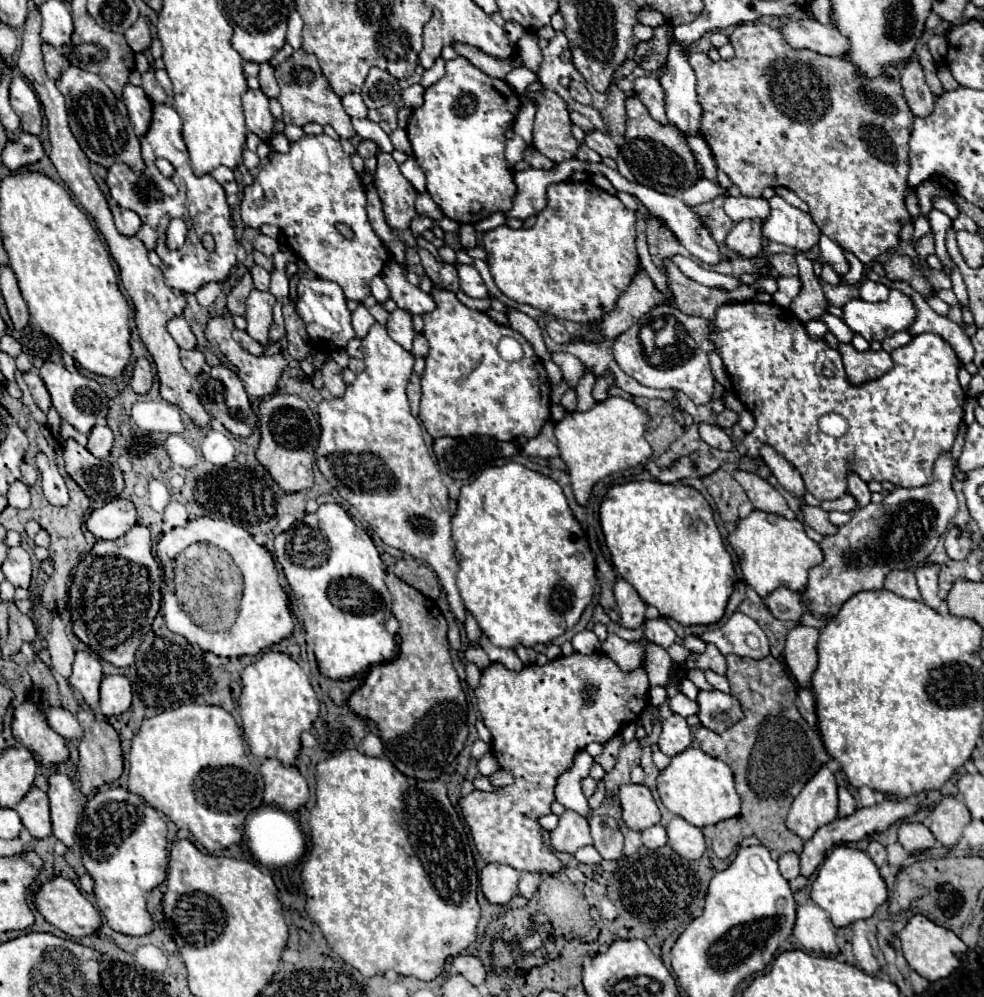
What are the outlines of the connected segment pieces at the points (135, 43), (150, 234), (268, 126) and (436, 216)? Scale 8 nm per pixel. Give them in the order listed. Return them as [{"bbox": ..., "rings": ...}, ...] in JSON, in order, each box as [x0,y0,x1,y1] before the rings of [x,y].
[{"bbox":[124,16,152,52],"rings":[[[142,16],[124,32],[124,36],[126,36],[126,42],[130,44],[130,48],[134,52],[144,52],[150,46],[150,42],[152,42],[148,24],[146,24],[146,20]]]},{"bbox":[136,224,158,250],"rings":[[[142,224],[142,226],[140,226],[140,230],[136,232],[136,238],[142,240],[142,242],[146,244],[148,250],[154,250],[154,248],[156,248],[156,240],[158,240],[158,236],[156,236],[156,232],[154,232],[148,224]]]},{"bbox":[242,90,274,140],"rings":[[[248,90],[242,96],[242,106],[244,106],[248,128],[256,136],[266,140],[272,132],[272,126],[274,126],[274,118],[268,110],[268,96],[262,90]]]},{"bbox":[420,192,444,220],"rings":[[[428,192],[420,194],[420,216],[426,216],[426,218],[430,218],[430,220],[440,220],[440,218],[444,218],[440,206],[428,196]]]}]

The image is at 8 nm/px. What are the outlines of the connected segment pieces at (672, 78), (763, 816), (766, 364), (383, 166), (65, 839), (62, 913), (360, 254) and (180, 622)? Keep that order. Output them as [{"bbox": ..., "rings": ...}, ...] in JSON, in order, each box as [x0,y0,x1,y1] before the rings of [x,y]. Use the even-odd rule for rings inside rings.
[{"bbox":[658,42,702,138],"rings":[[[674,42],[670,46],[668,64],[658,76],[666,92],[668,120],[678,128],[684,138],[700,136],[702,106],[698,104],[694,90],[696,76],[692,72],[692,66],[688,64],[688,54],[684,52],[682,44]]]},{"bbox":[696,654,830,860],"rings":[[[728,654],[726,662],[726,678],[730,682],[732,696],[736,696],[742,704],[744,718],[726,728],[722,734],[700,726],[696,730],[696,738],[704,752],[724,760],[732,768],[738,796],[742,800],[742,812],[740,816],[716,824],[712,850],[718,858],[728,858],[734,846],[738,846],[744,838],[756,836],[770,850],[774,860],[786,852],[800,854],[804,842],[788,832],[786,814],[806,782],[830,762],[830,756],[826,754],[820,736],[800,716],[794,704],[796,686],[786,674],[786,668],[774,656],[748,660]]]},{"bbox":[708,302,966,502],"rings":[[[734,302],[734,304],[724,304],[724,306],[720,306],[720,308],[716,310],[714,320],[708,322],[708,330],[710,330],[710,338],[712,338],[714,346],[716,346],[716,352],[718,352],[720,358],[724,360],[724,366],[726,366],[726,370],[728,370],[728,374],[730,374],[732,388],[734,388],[736,396],[738,396],[740,402],[754,414],[754,420],[756,420],[754,430],[752,430],[750,434],[746,434],[746,438],[744,438],[744,442],[742,442],[744,448],[746,448],[746,454],[748,454],[750,458],[754,458],[756,462],[764,462],[762,456],[760,456],[760,448],[762,448],[764,444],[772,446],[782,458],[786,458],[786,460],[800,472],[800,476],[802,476],[802,480],[804,480],[804,484],[806,484],[806,492],[810,492],[810,494],[812,494],[814,498],[818,498],[820,502],[822,502],[822,500],[836,500],[836,498],[840,498],[840,496],[844,496],[844,494],[848,492],[848,474],[850,474],[850,470],[852,470],[854,474],[858,474],[864,482],[872,482],[872,480],[884,482],[884,480],[888,480],[888,482],[892,482],[892,484],[896,484],[896,486],[904,486],[904,488],[926,486],[926,484],[932,482],[932,470],[934,470],[936,458],[938,458],[942,452],[948,452],[948,450],[952,448],[952,444],[954,444],[954,438],[956,438],[956,434],[958,434],[958,428],[960,428],[960,424],[962,424],[964,402],[966,402],[966,396],[964,396],[960,384],[958,384],[958,370],[962,368],[962,364],[960,364],[958,356],[954,354],[952,346],[950,346],[946,340],[942,340],[940,336],[936,336],[936,334],[918,334],[918,336],[914,336],[914,340],[912,340],[910,344],[906,344],[906,346],[902,346],[902,348],[898,348],[898,350],[892,352],[892,362],[894,362],[894,366],[892,366],[890,372],[886,372],[884,376],[880,376],[880,378],[876,378],[876,380],[868,380],[868,382],[856,386],[856,384],[852,384],[852,382],[846,378],[840,352],[834,350],[834,348],[830,348],[830,346],[824,342],[824,338],[818,338],[818,340],[810,338],[810,336],[806,334],[804,324],[792,314],[790,308],[782,308],[782,306],[772,304],[772,302],[770,302],[770,304],[764,304],[764,302]],[[822,368],[830,368],[830,370],[834,372],[834,376],[832,376],[832,378],[822,376]],[[830,412],[836,412],[836,414],[844,416],[846,422],[848,422],[848,430],[846,430],[846,434],[840,436],[840,438],[828,436],[828,434],[824,434],[824,432],[818,428],[820,416],[830,414]]]},{"bbox":[374,154,418,230],"rings":[[[378,154],[378,168],[374,174],[374,186],[384,204],[384,216],[390,228],[406,230],[416,216],[414,202],[418,192],[414,186],[402,176],[392,154]]]},{"bbox":[48,772,84,848],"rings":[[[52,772],[48,776],[48,798],[52,814],[52,834],[70,848],[74,844],[74,832],[80,822],[80,814],[84,810],[72,778],[64,772]]]},{"bbox":[36,878,102,938],"rings":[[[52,878],[36,894],[36,908],[42,916],[72,938],[94,934],[102,918],[98,910],[68,878]]]},{"bbox":[240,134,390,302],"rings":[[[326,134],[302,136],[300,140],[290,144],[290,150],[286,154],[274,152],[274,156],[270,156],[268,162],[262,166],[254,184],[244,188],[240,214],[242,214],[244,224],[250,228],[260,228],[262,224],[278,226],[284,232],[294,254],[298,254],[320,280],[336,282],[344,290],[346,298],[356,300],[356,302],[364,300],[370,294],[372,278],[378,276],[384,264],[390,260],[388,250],[384,248],[382,240],[376,236],[376,232],[368,224],[366,192],[364,192],[360,176],[350,164],[350,156],[342,150],[338,140],[332,140]],[[336,222],[348,224],[354,230],[354,238],[346,240],[336,230]]]},{"bbox":[156,516,294,658],"rings":[[[200,516],[196,520],[188,520],[186,526],[174,528],[172,532],[164,534],[160,542],[156,544],[156,556],[164,570],[164,590],[162,590],[162,612],[166,628],[184,636],[190,644],[198,644],[206,652],[214,652],[216,656],[226,658],[240,658],[240,656],[256,656],[262,648],[268,648],[272,644],[278,644],[280,640],[288,638],[294,632],[294,618],[288,606],[288,594],[282,590],[278,580],[278,570],[274,566],[272,554],[254,542],[254,536],[246,532],[244,528],[236,524],[228,524],[224,520],[212,520],[208,516]],[[208,540],[232,554],[236,560],[236,566],[240,568],[244,576],[244,596],[240,602],[240,614],[236,618],[236,624],[226,632],[206,632],[200,626],[196,626],[186,612],[180,608],[176,596],[174,596],[174,576],[172,576],[172,562],[174,558],[190,544]]]}]

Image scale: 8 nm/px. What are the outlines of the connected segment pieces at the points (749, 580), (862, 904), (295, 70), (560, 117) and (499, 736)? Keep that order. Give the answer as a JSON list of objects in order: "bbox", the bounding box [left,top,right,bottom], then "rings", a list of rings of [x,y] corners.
[{"bbox":[728,510,824,596],"rings":[[[760,510],[740,518],[736,530],[728,536],[728,542],[740,558],[744,582],[752,586],[760,596],[768,596],[780,586],[786,586],[792,592],[804,590],[808,582],[808,570],[820,564],[824,558],[820,546],[806,536],[804,524],[800,520],[786,520],[782,516]]]},{"bbox":[810,846,888,928],"rings":[[[836,846],[830,856],[826,856],[822,868],[816,874],[816,880],[812,882],[812,890],[810,890],[812,900],[824,908],[830,918],[832,924],[836,928],[848,926],[856,920],[866,920],[874,914],[874,910],[886,902],[888,898],[888,890],[886,884],[878,872],[878,866],[870,860],[870,856],[866,852],[848,848],[848,846]]]},{"bbox":[276,48,354,138],"rings":[[[302,48],[296,50],[288,60],[278,64],[276,78],[280,84],[278,100],[284,108],[284,114],[282,114],[284,124],[296,124],[296,126],[304,126],[306,122],[318,122],[322,126],[330,124],[338,132],[340,138],[352,138],[354,136],[350,116],[344,112],[340,98],[332,92],[328,80],[324,78],[316,56],[304,52]]]},{"bbox":[524,82,580,162],"rings":[[[532,82],[526,90],[524,96],[536,106],[536,118],[534,118],[534,140],[532,146],[536,150],[540,150],[544,156],[548,156],[554,162],[562,162],[568,158],[574,158],[580,146],[576,142],[576,138],[572,136],[570,128],[572,128],[572,120],[570,120],[570,108],[568,104],[550,88],[542,86],[540,82]]]},{"bbox":[458,652,650,874],"rings":[[[574,652],[572,656],[560,656],[546,666],[526,666],[522,672],[508,670],[502,664],[490,664],[490,668],[482,672],[480,686],[476,688],[478,710],[482,714],[482,722],[492,734],[492,754],[496,756],[500,768],[508,770],[514,778],[510,786],[496,788],[494,792],[472,790],[458,802],[466,824],[470,826],[474,846],[486,864],[498,862],[508,864],[518,872],[536,874],[560,872],[562,864],[556,854],[544,844],[544,828],[538,822],[540,816],[550,814],[550,804],[556,800],[554,786],[558,782],[558,776],[572,768],[574,756],[588,744],[606,744],[614,736],[618,736],[624,726],[638,720],[642,710],[648,706],[648,688],[650,684],[644,666],[632,672],[624,672],[604,652],[594,652],[588,656]]]}]

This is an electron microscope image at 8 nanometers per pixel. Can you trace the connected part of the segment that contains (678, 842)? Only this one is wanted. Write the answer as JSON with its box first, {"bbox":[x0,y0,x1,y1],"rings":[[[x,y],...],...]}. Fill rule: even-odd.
{"bbox":[666,816,706,860],"rings":[[[674,816],[670,820],[670,824],[666,826],[668,830],[668,840],[670,846],[676,848],[676,852],[680,852],[680,856],[688,858],[688,860],[698,860],[704,850],[706,850],[706,840],[700,828],[692,826],[690,822],[686,822],[680,816]]]}

